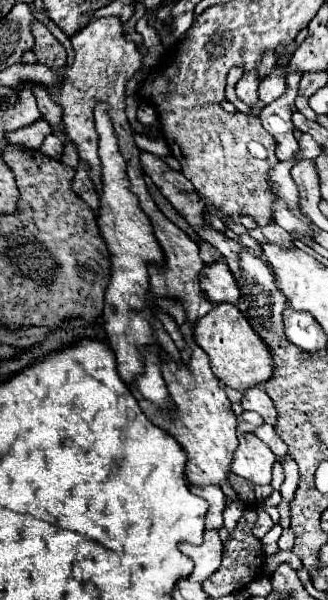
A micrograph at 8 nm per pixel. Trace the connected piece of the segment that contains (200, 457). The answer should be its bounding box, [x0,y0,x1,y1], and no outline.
[138,298,238,486]

